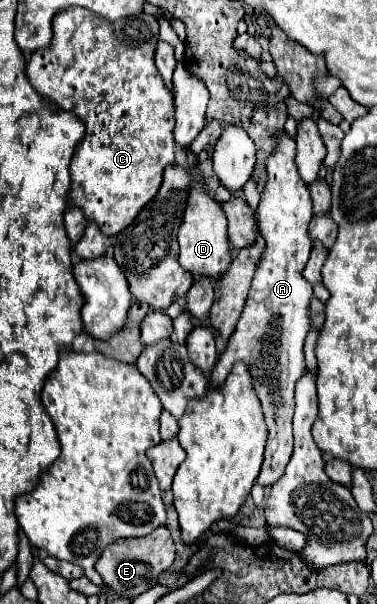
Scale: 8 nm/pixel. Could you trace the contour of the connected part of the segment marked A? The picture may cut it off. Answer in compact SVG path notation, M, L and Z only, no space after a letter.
M286 133L276 135L276 147L266 161L266 185L258 203L258 229L266 241L266 251L258 263L246 307L240 315L236 331L228 339L228 347L218 357L216 367L210 375L214 387L222 385L236 361L246 361L250 373L254 375L254 387L262 403L264 421L268 425L268 443L264 453L264 463L256 483L268 487L284 475L284 467L292 457L292 415L294 415L294 387L304 375L304 339L310 331L308 303L312 299L312 287L302 277L304 265L312 251L312 241L308 239L308 223L312 219L310 189L302 181L296 167L296 143Z

